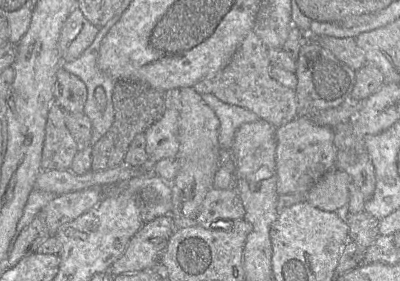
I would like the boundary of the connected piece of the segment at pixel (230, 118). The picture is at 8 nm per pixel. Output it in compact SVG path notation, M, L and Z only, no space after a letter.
M211 93L201 94L203 100L210 106L220 121L218 142L221 148L230 151L234 136L238 128L260 118L252 111L227 104Z

